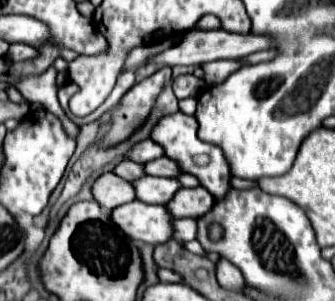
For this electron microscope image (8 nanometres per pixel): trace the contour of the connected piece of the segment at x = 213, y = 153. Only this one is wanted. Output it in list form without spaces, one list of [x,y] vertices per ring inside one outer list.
[[[176,111],[172,115],[162,117],[156,127],[150,133],[150,139],[154,143],[158,143],[164,149],[164,155],[172,161],[178,163],[178,167],[182,169],[182,173],[190,173],[194,175],[202,187],[206,187],[214,199],[222,199],[222,195],[226,195],[226,191],[230,189],[230,171],[228,171],[228,163],[222,155],[222,151],[216,145],[208,145],[204,141],[198,139],[196,135],[198,131],[198,123],[194,117],[184,115],[182,111]]]

